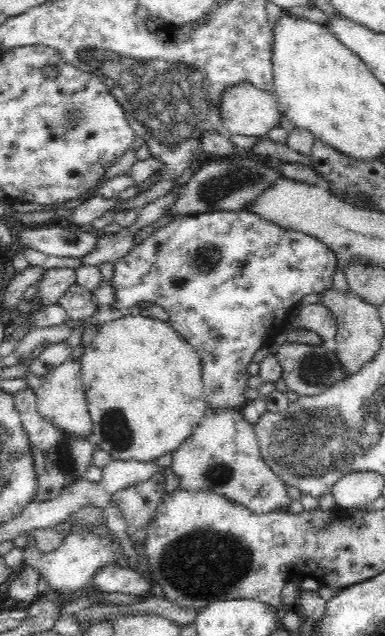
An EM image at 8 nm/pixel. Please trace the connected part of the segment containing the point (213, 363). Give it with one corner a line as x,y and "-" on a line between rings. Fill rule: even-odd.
247,210
234,211
216,211
205,212
195,215
176,215
174,219
159,229
150,229
145,235
145,241
139,245
135,245
114,265
114,274
110,279
110,284
114,288
114,303
111,308
132,308
140,302
152,302
162,307
168,313
167,323
175,332
186,342
191,345
199,355
201,361
201,374
203,379
204,399
206,399
207,407
214,411
223,409
243,409
250,403
245,398
246,381
250,377
247,372
248,365
252,362
253,356
257,350
262,347
269,346
275,337
286,331
286,325
292,320
294,307
297,302
301,302
301,298
306,294
320,294
324,289
332,287
332,281
335,271
337,270
338,260
335,252
328,248
327,244
320,242
314,236
308,236
303,232
296,232
291,228
280,228
278,224
272,224
263,218
260,218
255,212

